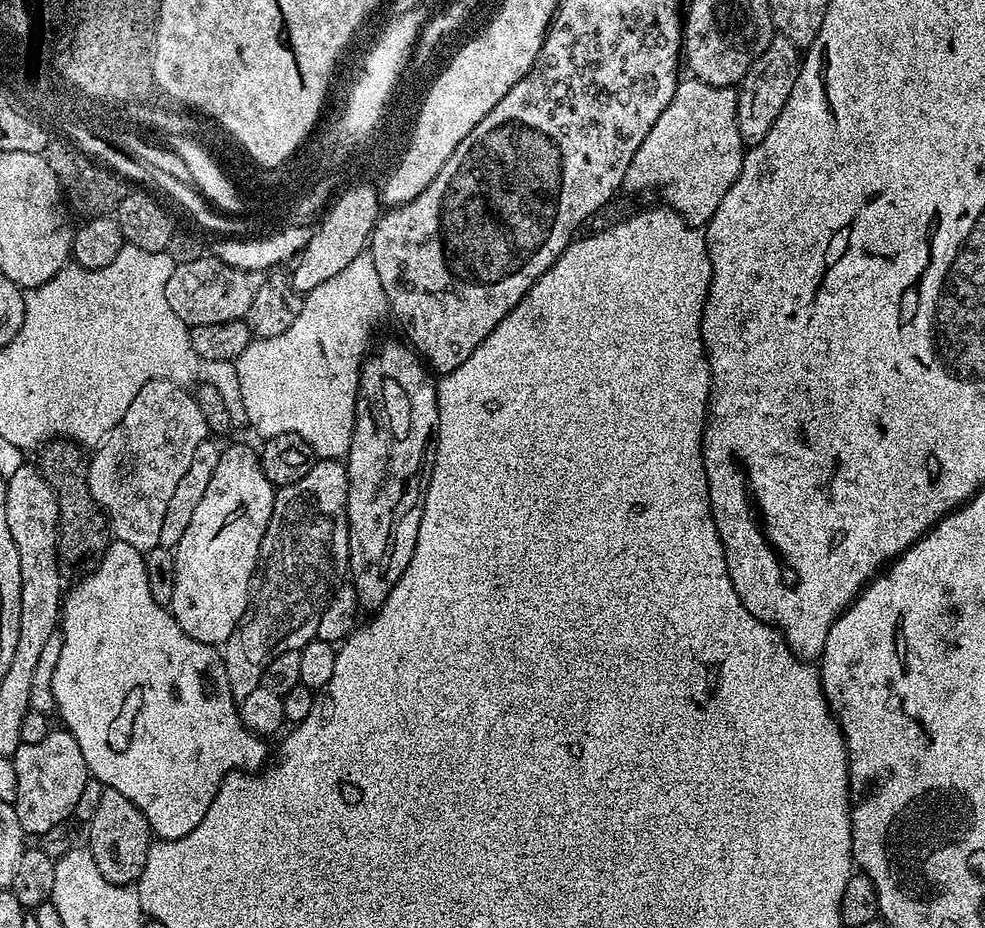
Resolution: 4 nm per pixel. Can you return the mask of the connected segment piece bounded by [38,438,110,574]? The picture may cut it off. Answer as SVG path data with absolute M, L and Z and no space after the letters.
M55 438L48 440L39 449L40 460L38 467L40 472L50 482L54 490L54 498L58 502L58 514L60 526L58 529L58 551L60 563L76 574L87 574L92 571L94 565L103 556L110 543L110 529L108 517L104 510L99 508L90 494L88 485L89 457L84 456L85 449L79 443Z

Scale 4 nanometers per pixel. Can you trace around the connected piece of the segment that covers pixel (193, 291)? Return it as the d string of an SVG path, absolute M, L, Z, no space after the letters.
M206 254L177 263L166 282L166 302L170 302L170 310L191 327L244 320L255 292L254 284L249 280L251 277L245 271L226 263L221 257L210 256Z

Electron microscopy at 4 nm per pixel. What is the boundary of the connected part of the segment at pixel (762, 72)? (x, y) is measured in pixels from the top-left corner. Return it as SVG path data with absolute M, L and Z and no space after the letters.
M776 34L773 35L770 46L766 46L764 53L746 70L736 94L738 134L745 146L762 142L762 138L770 134L770 126L778 122L778 114L782 114L782 106L786 106L786 98L790 98L790 90L794 90L794 82L798 82L801 59L801 49L786 37Z

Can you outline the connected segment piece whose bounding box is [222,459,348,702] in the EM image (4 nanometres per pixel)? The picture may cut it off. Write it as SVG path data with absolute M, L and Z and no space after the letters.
M317 459L312 465L310 474L298 478L298 482L294 482L290 486L279 489L274 498L274 510L270 514L270 522L266 526L266 534L262 538L262 546L260 547L260 557L256 563L256 573L252 576L252 588L248 591L248 605L240 619L240 625L234 630L234 634L230 634L230 638L222 646L222 655L224 657L224 665L226 666L226 678L230 678L230 690L232 697L237 702L242 698L247 698L254 689L260 687L260 675L262 670L266 670L266 666L274 658L278 658L278 654L286 654L287 652L299 652L300 649L316 639L316 631L318 630L318 618L322 618L324 606L328 602L329 596L332 595L334 589L341 583L342 578L348 576L348 470L340 460L322 460Z

